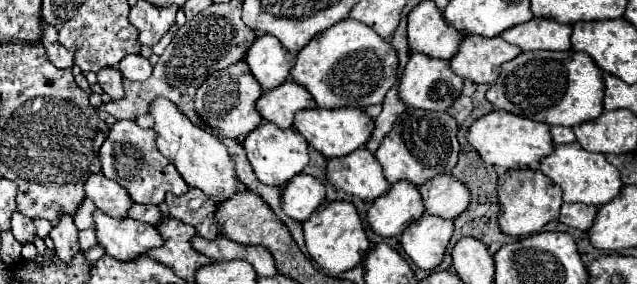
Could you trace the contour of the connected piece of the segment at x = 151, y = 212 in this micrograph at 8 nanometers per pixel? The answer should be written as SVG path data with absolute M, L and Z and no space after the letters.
M133 204L133 208L129 210L129 218L155 226L155 224L163 218L163 214L161 214L159 206L143 206L143 204Z

